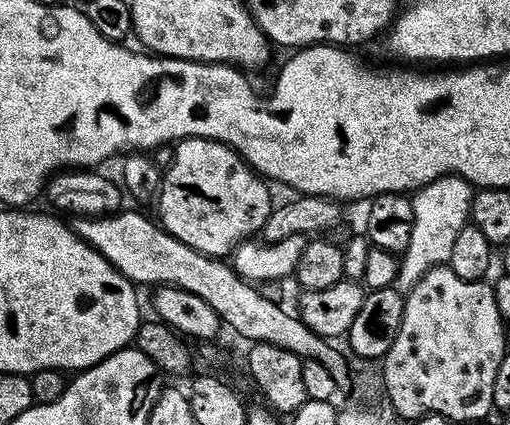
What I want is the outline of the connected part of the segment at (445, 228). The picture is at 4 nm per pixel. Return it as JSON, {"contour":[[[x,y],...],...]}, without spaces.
{"contour":[[[439,177],[433,183],[414,190],[411,197],[413,207],[413,235],[409,235],[409,247],[401,254],[399,274],[394,288],[406,294],[429,271],[438,265],[447,265],[453,255],[453,243],[457,235],[468,225],[471,215],[473,186],[464,177]]]}

